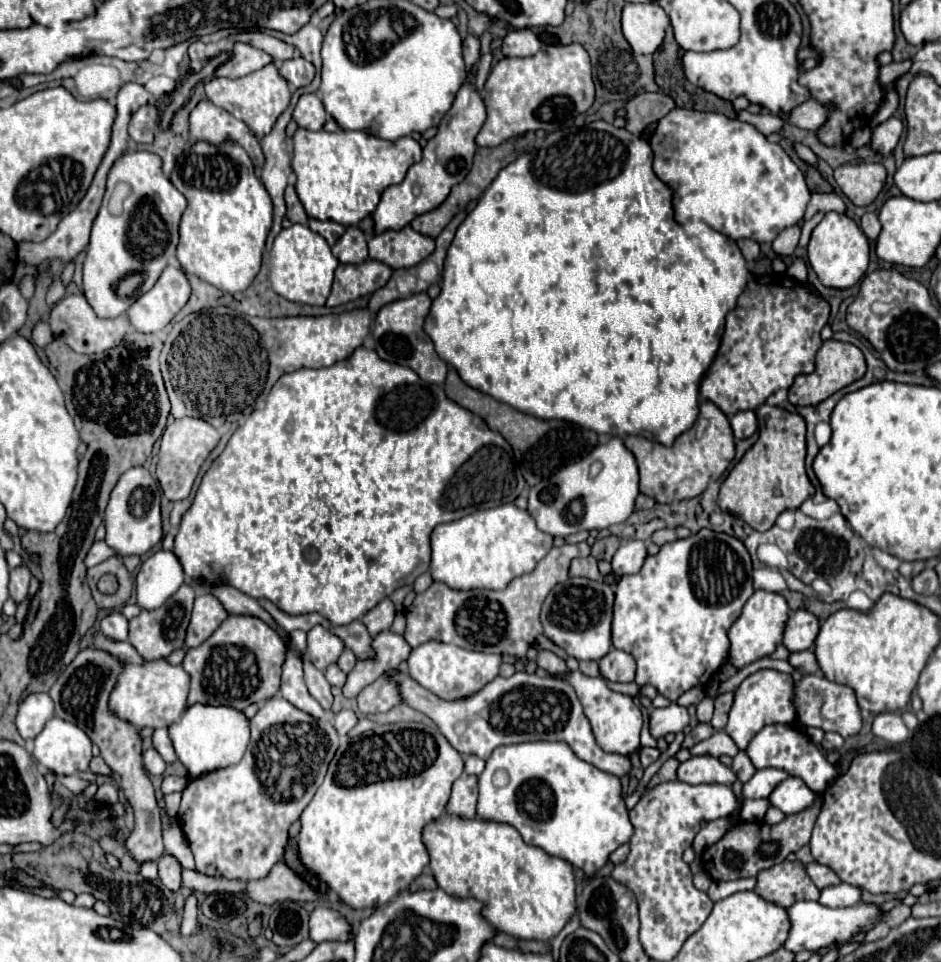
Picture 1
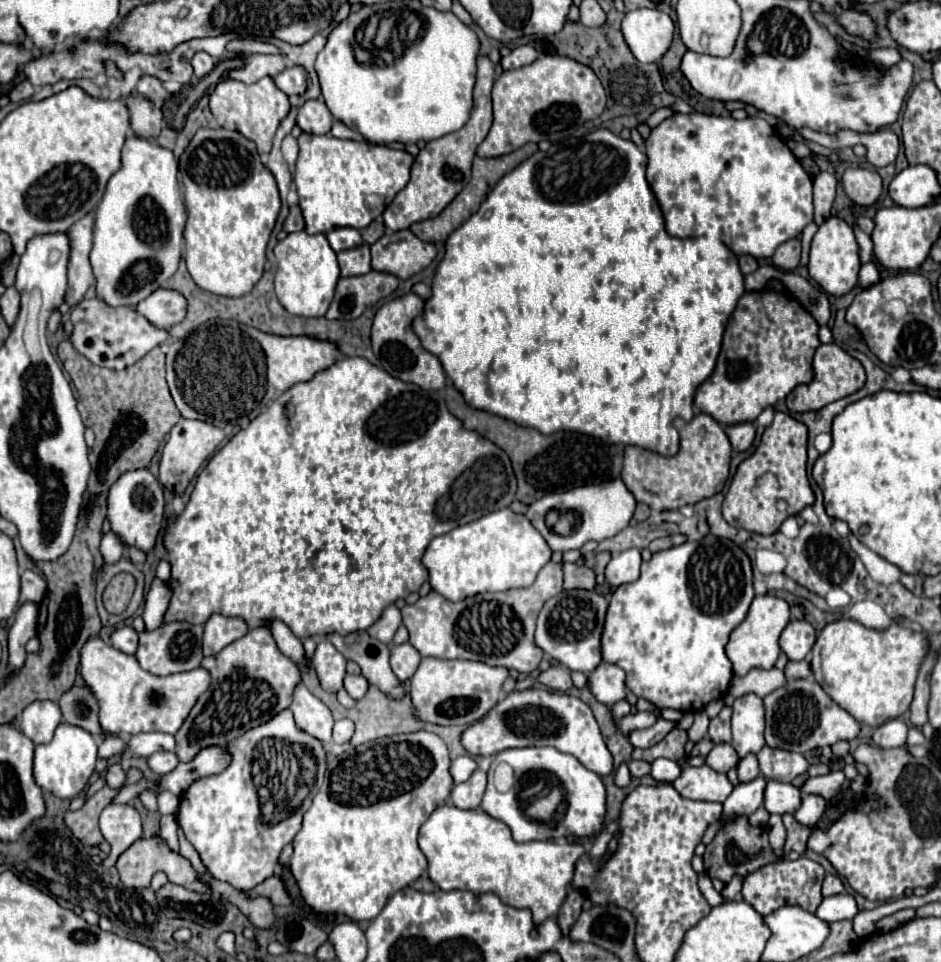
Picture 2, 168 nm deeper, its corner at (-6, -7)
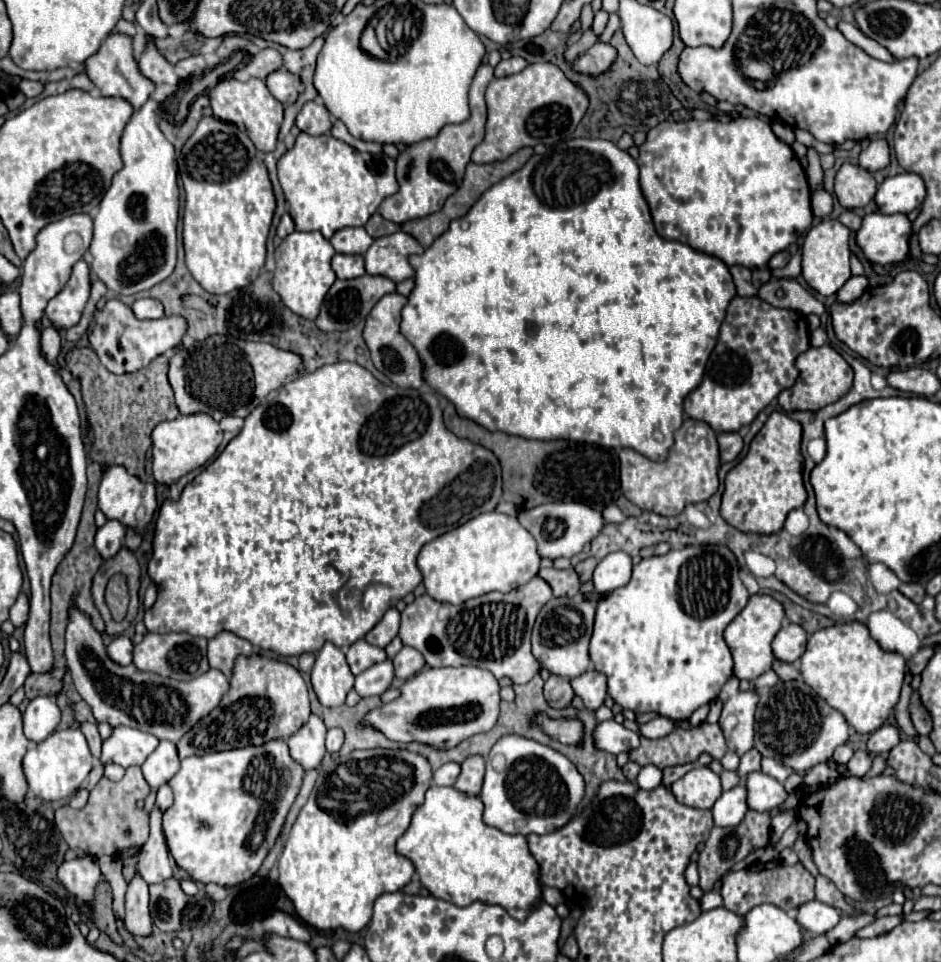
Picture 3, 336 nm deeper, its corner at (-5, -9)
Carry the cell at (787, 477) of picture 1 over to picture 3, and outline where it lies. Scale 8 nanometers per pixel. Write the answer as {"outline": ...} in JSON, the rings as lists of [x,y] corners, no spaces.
{"outline":[[[773,412],[749,444],[747,456],[725,478],[725,492],[721,502],[723,520],[741,532],[779,532],[785,524],[787,514],[793,508],[801,508],[807,500],[801,470],[801,424],[783,412]]]}

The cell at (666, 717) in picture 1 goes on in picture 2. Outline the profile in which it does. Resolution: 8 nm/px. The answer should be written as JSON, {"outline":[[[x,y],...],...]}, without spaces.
{"outline":[[[660,718],[652,728],[648,728],[648,730],[634,730],[626,738],[628,738],[628,742],[634,748],[650,748],[650,746],[658,744],[674,726],[676,726],[676,722],[668,722],[668,720]]]}

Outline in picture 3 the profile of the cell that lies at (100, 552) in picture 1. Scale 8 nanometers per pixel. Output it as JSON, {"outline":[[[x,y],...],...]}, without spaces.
{"outline":[[[107,520],[107,524],[103,528],[97,530],[97,536],[95,536],[95,548],[97,552],[109,560],[113,558],[121,548],[123,548],[123,538],[125,538],[125,526],[121,526],[121,522],[113,522],[113,520]]]}

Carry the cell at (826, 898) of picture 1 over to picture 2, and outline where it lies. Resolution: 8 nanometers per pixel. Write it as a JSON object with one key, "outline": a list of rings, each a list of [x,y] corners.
{"outline":[[[838,894],[838,896],[824,898],[814,914],[820,920],[826,920],[828,924],[832,924],[838,920],[852,920],[858,914],[858,906],[850,894]]]}

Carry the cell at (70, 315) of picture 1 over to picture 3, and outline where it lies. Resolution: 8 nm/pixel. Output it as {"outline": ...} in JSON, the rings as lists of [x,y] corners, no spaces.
{"outline":[[[111,298],[105,302],[103,308],[97,308],[93,312],[89,344],[109,372],[125,374],[125,372],[141,370],[141,366],[147,366],[155,356],[177,346],[185,330],[187,326],[183,318],[163,316],[159,320],[139,320],[127,304],[123,304],[117,298]]]}

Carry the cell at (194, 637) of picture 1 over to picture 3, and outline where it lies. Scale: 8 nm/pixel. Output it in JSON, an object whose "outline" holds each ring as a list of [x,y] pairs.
{"outline":[[[221,630],[217,636],[213,636],[209,640],[209,648],[207,648],[207,658],[209,658],[209,666],[221,670],[225,676],[231,674],[233,670],[233,658],[239,654],[253,654],[253,646],[249,640],[235,636],[233,632]]]}

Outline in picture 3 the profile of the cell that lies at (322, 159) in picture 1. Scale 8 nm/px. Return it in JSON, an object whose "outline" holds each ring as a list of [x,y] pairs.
{"outline":[[[301,132],[297,136],[297,142],[291,150],[287,150],[281,160],[277,162],[279,170],[279,182],[285,192],[285,198],[289,202],[289,212],[295,220],[295,228],[301,232],[313,232],[319,230],[325,238],[331,238],[333,232],[347,228],[347,226],[365,226],[365,222],[375,214],[383,198],[395,194],[399,190],[399,184],[395,180],[395,160],[389,156],[373,156],[367,152],[359,152],[351,148],[349,144],[333,138],[331,134],[323,136],[311,136]]]}

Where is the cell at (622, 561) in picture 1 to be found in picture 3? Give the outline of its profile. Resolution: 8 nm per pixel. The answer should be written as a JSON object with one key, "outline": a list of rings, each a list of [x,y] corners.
{"outline":[[[613,552],[607,554],[595,568],[593,584],[599,594],[613,592],[615,588],[627,586],[631,580],[631,568],[633,560],[627,552]]]}

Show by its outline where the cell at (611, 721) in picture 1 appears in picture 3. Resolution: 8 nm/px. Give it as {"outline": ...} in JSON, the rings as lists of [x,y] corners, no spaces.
{"outline":[[[655,718],[655,720],[649,720],[645,724],[639,726],[639,732],[645,736],[645,738],[663,738],[667,736],[671,730],[675,728],[675,722],[671,718]]]}

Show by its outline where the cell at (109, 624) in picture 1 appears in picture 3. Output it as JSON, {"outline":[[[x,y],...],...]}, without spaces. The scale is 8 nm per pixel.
{"outline":[[[117,636],[113,638],[113,642],[107,646],[107,654],[109,658],[113,658],[117,664],[127,666],[133,660],[133,642],[127,636]]]}

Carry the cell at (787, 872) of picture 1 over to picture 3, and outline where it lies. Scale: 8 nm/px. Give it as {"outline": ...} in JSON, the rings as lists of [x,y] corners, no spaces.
{"outline":[[[767,862],[761,868],[745,868],[739,872],[727,872],[723,876],[723,886],[721,886],[721,896],[725,900],[725,908],[737,914],[747,914],[759,904],[775,904],[785,912],[795,912],[801,904],[815,900],[815,878],[811,872],[801,864],[787,866],[783,862]]]}

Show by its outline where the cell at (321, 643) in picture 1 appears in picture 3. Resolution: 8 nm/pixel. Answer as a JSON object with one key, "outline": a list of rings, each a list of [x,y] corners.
{"outline":[[[327,642],[315,652],[311,684],[323,706],[341,706],[347,692],[353,688],[353,680],[355,676],[351,674],[341,648]]]}

